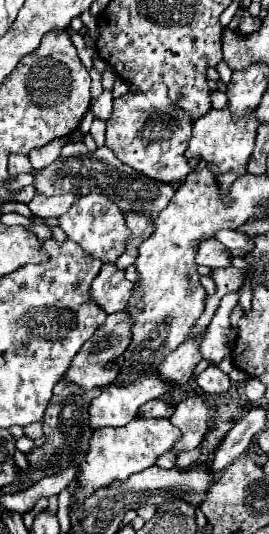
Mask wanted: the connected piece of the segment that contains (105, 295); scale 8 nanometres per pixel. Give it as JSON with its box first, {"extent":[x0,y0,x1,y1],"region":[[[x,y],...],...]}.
{"extent":[90,263,132,313],"region":[[[114,263],[104,265],[90,287],[94,301],[106,313],[124,311],[130,299],[130,291],[132,291],[132,283],[124,277],[124,271],[120,271]]]}

